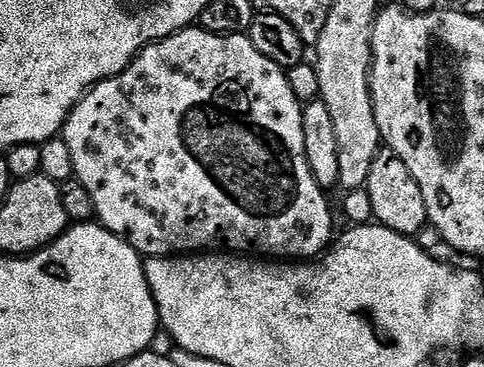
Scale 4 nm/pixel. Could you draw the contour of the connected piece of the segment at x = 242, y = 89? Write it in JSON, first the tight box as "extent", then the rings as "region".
{"extent":[63,26,335,262],"region":[[[190,26],[142,48],[127,70],[94,84],[65,120],[63,139],[67,142],[67,150],[71,150],[74,177],[81,183],[83,190],[91,194],[96,223],[131,245],[142,258],[205,254],[210,250],[252,254],[257,258],[284,258],[289,262],[305,262],[320,257],[330,247],[335,236],[333,212],[325,197],[328,195],[315,182],[311,166],[307,166],[307,154],[303,146],[303,105],[295,98],[295,94],[291,94],[291,82],[287,82],[285,73],[286,69],[255,50],[248,35],[217,36],[203,27]]]}

